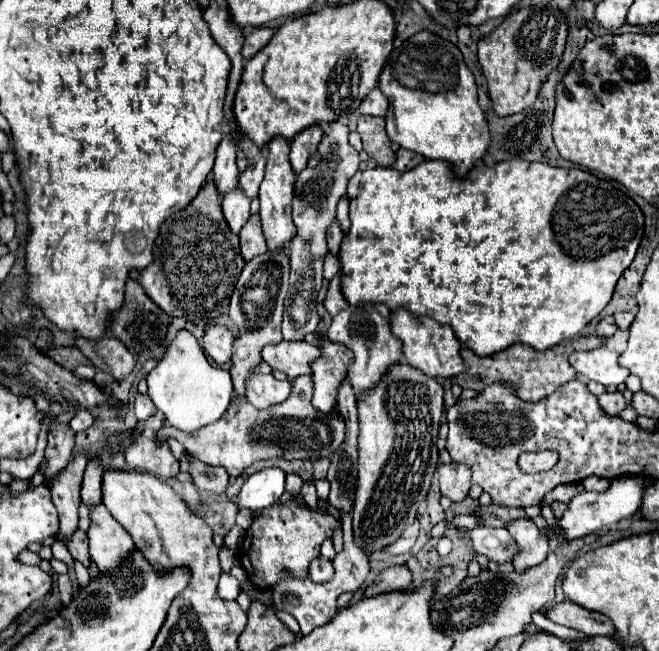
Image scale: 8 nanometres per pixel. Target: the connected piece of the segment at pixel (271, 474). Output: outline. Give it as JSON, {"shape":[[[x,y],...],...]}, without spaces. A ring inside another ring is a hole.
{"shape":[[[263,468],[251,474],[241,486],[235,506],[249,512],[259,512],[269,508],[281,498],[285,490],[285,472],[281,468]]]}

